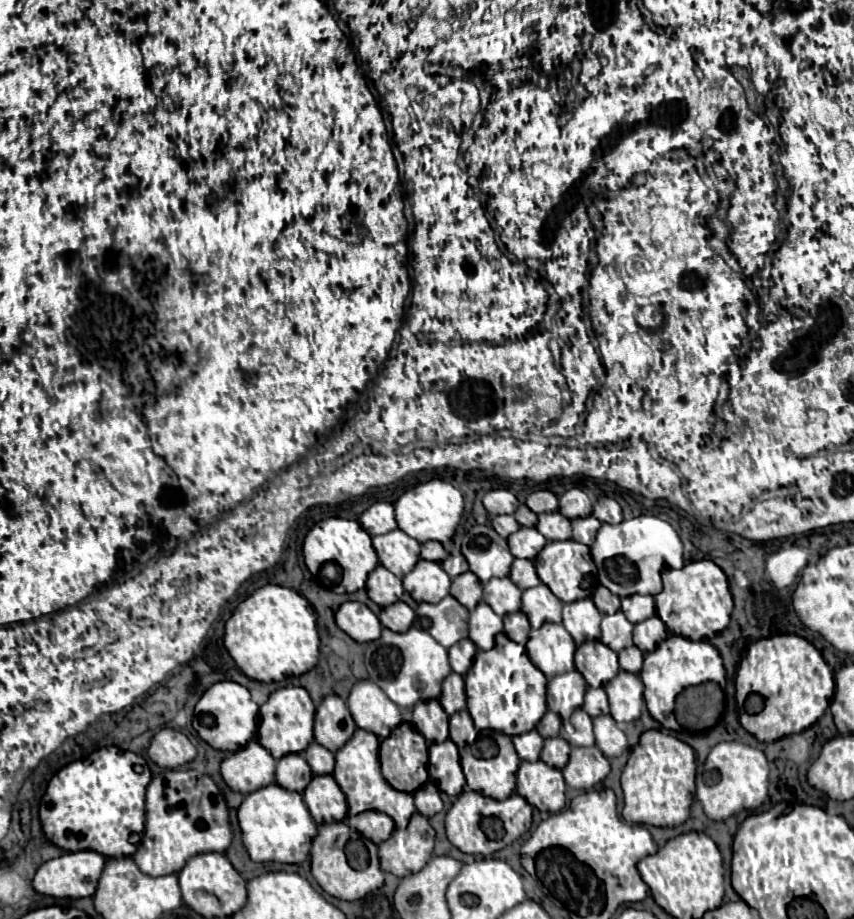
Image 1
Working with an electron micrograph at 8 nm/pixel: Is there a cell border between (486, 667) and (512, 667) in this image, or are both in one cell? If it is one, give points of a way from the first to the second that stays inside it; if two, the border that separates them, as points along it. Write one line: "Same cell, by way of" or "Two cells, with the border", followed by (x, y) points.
Same cell, by way of (509, 666)

